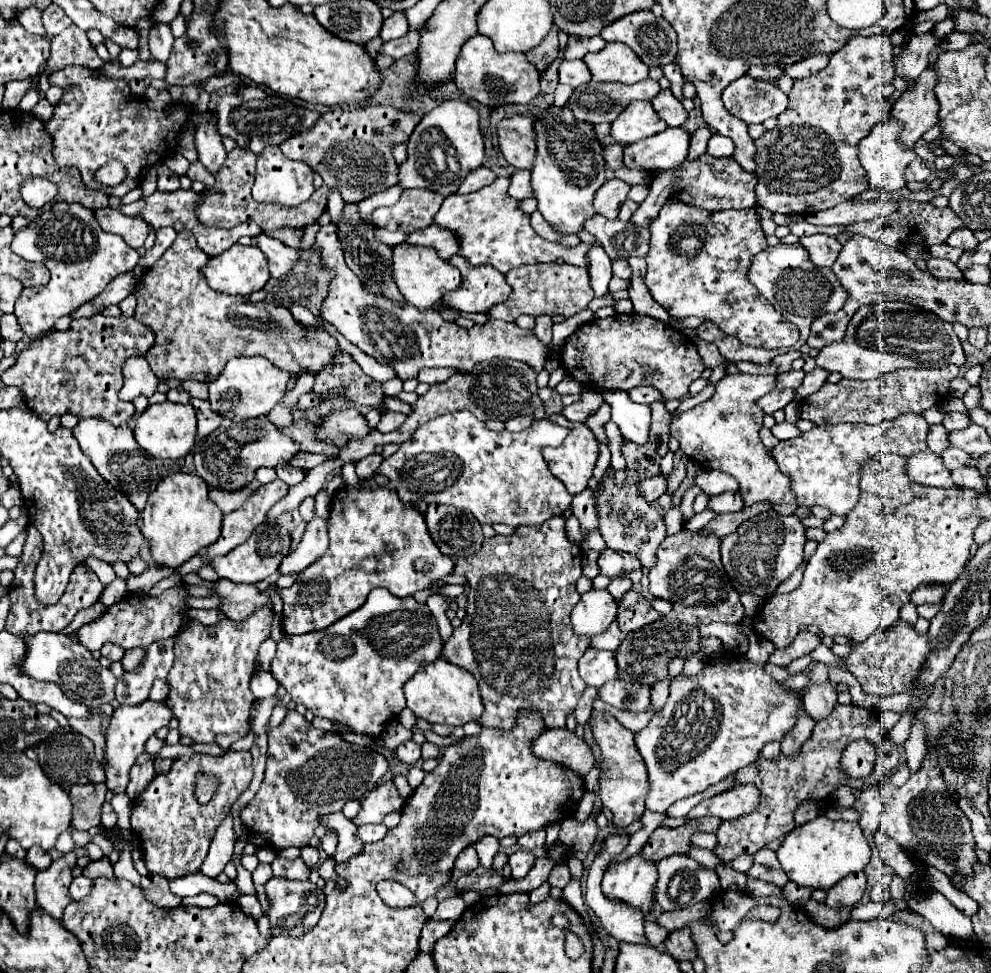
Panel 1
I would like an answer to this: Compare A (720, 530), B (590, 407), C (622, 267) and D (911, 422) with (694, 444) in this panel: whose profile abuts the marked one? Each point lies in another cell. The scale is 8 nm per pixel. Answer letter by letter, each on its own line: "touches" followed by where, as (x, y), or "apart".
A: touches (758, 504)
B: apart
C: apart
D: touches (787, 477)

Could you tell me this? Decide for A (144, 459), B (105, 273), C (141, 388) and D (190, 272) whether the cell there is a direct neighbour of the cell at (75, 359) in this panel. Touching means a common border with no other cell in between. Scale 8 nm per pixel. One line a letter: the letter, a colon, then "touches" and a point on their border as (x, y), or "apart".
A: touches (105, 420)
B: touches (44, 333)
C: touches (123, 378)
D: touches (149, 329)

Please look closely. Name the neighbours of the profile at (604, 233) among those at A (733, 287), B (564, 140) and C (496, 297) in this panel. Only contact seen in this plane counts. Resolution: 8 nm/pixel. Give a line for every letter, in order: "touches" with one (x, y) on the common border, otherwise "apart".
A: touches (648, 241)
B: touches (587, 219)
C: apart

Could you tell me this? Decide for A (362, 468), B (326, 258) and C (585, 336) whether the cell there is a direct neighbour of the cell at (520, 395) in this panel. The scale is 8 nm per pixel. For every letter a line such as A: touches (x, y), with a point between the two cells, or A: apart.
A: touches (364, 457)
B: touches (501, 358)
C: apart

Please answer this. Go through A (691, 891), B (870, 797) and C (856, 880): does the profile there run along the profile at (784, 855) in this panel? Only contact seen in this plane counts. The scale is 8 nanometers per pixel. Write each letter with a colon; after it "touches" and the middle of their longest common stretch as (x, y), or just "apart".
A: apart
B: touches (862, 829)
C: touches (843, 878)

